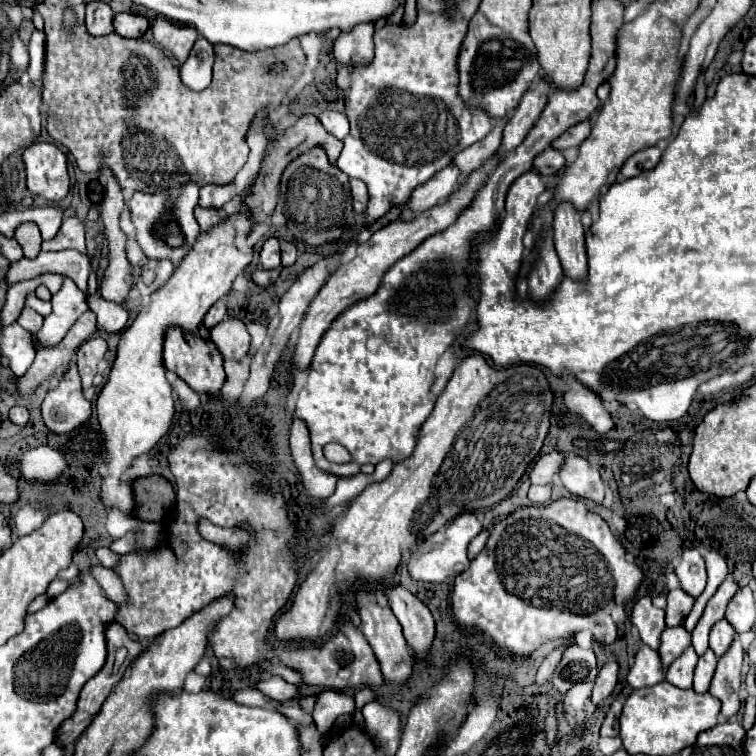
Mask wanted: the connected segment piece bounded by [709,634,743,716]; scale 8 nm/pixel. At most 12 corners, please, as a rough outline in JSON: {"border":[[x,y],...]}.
{"border":[[739,634],[719,658],[709,694],[721,714],[739,712],[743,646]]}

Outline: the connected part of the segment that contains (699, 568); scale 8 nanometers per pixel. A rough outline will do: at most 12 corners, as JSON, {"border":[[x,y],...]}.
{"border":[[697,548],[681,554],[675,574],[681,588],[697,598],[707,582]]}

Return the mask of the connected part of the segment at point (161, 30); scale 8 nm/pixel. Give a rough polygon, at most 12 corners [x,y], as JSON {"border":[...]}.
{"border":[[157,18],[153,42],[183,64],[199,36],[191,26]]}

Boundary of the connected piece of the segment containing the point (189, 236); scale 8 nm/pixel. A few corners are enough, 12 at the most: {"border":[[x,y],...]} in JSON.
{"border":[[199,188],[133,194],[127,206],[149,258],[179,266],[201,234]]}

